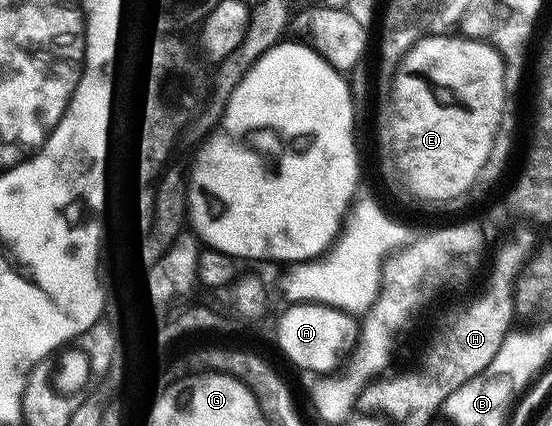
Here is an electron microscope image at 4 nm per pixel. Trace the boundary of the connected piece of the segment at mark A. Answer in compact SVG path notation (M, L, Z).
M292 303L287 306L281 317L278 317L279 334L276 341L282 345L282 354L285 358L297 364L300 371L309 369L312 373L328 373L331 369L339 370L345 364L346 358L356 348L358 336L358 321L353 314L344 313L329 305L309 305L307 303Z

